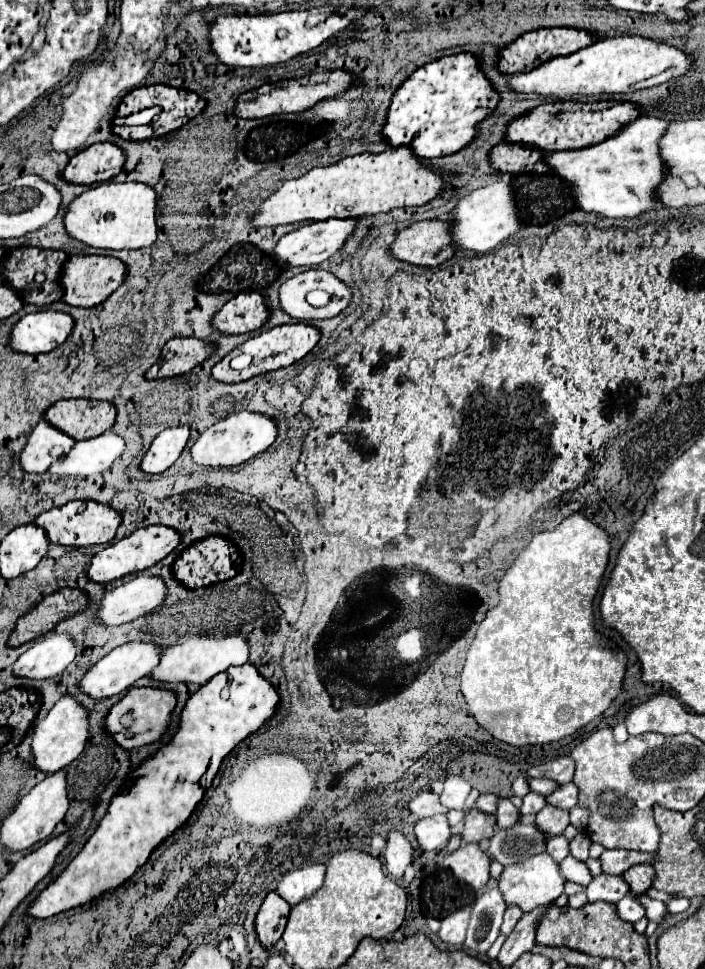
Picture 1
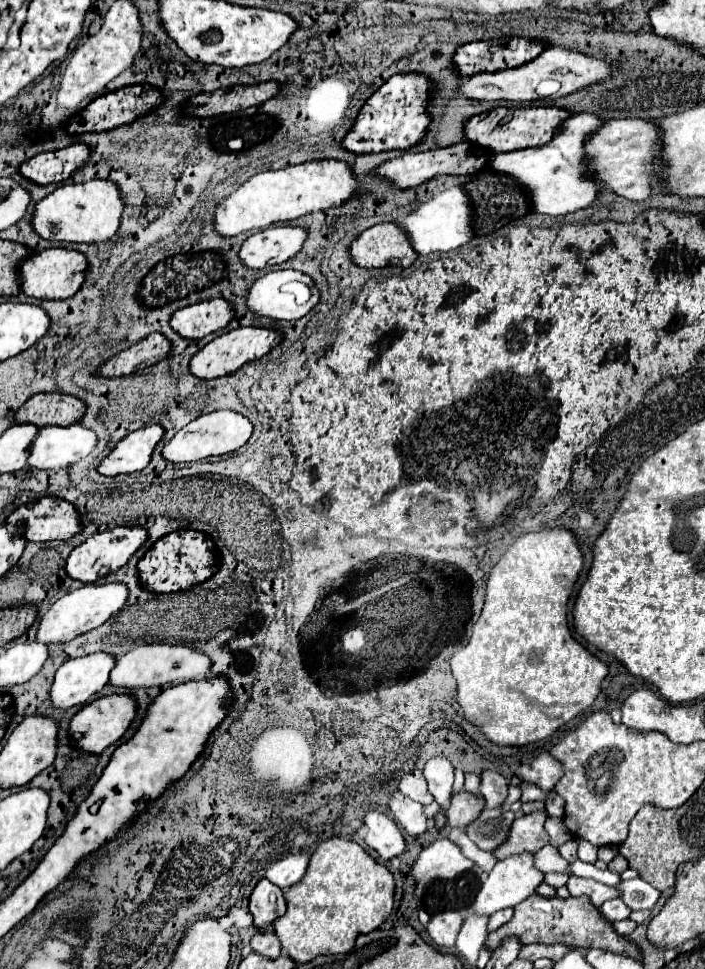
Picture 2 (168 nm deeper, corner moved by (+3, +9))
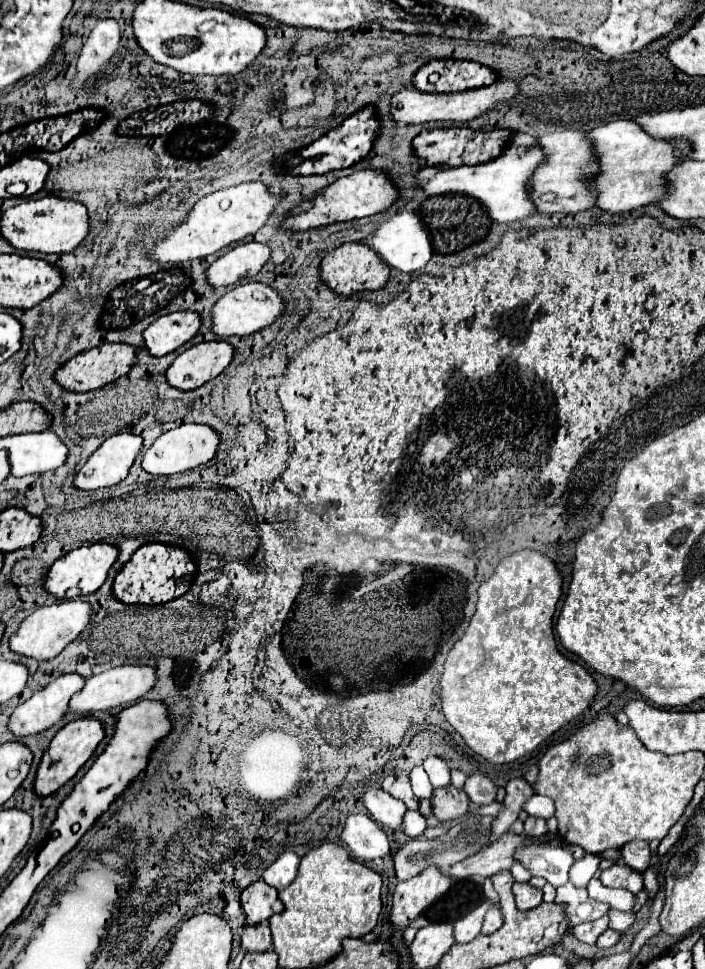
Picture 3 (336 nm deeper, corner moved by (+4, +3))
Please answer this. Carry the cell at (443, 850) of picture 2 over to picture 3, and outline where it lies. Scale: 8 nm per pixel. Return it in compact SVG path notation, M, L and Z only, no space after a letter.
M428 867L420 875L396 885L392 895L390 925L396 931L406 929L430 903L450 889L450 877L442 875L438 867Z

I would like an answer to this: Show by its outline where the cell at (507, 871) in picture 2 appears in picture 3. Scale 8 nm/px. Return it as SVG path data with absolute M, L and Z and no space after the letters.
M484 901L480 907L476 907L474 911L470 911L466 917L462 917L460 921L456 921L454 923L454 941L456 943L468 943L476 935L480 935L480 927L482 927L484 913L488 909L492 909L492 907L494 905L490 901Z

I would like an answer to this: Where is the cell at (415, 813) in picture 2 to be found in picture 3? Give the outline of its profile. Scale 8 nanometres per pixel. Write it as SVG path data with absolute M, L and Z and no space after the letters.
M370 787L362 793L362 803L376 823L390 829L400 829L402 815L406 811L406 805L402 801L394 799L390 793L382 789Z

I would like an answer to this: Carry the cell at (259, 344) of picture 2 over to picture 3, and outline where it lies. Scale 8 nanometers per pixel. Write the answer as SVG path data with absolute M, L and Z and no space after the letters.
M226 341L198 343L180 353L166 369L166 381L182 391L196 389L218 377L232 361L234 347Z

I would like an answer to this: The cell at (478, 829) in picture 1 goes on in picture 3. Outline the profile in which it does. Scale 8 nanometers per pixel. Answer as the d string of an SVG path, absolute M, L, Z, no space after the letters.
M452 785L442 787L442 789L434 789L432 795L432 815L440 821L450 821L450 819L458 819L462 815L466 815L468 809L468 797L462 789L456 789Z

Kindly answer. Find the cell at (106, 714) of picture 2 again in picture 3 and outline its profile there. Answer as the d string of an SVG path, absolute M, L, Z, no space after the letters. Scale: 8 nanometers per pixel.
M82 717L82 719L70 721L66 727L62 727L54 735L54 739L50 741L48 751L42 755L42 759L38 763L34 785L32 785L36 797L54 795L68 779L72 779L78 773L78 769L92 757L96 745L102 741L102 737L104 737L102 723L96 721L96 719L90 719L90 717Z

